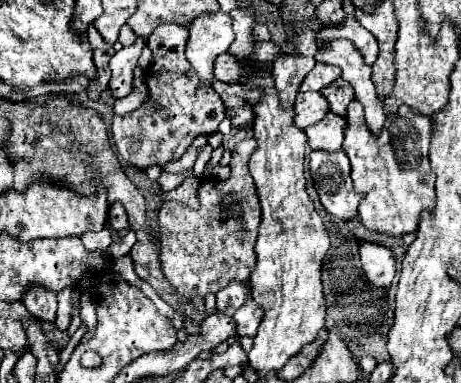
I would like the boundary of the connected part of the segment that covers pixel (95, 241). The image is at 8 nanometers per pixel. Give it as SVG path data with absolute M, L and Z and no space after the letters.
M104 227L102 231L98 231L98 233L84 233L80 239L82 239L82 243L84 243L84 247L86 247L86 251L106 251L108 249L108 245L110 245L110 229L108 227Z

